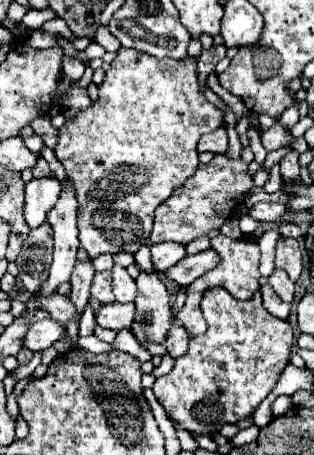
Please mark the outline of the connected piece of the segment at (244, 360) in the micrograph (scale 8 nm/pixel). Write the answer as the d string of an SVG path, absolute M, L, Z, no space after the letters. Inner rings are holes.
M213 287L205 291L201 299L201 311L209 325L207 333L201 337L191 337L187 353L175 361L175 367L167 375L157 377L153 385L153 393L161 403L161 407L165 409L167 417L175 425L181 425L185 431L189 431L193 437L215 435L225 423L237 423L253 415L257 405L277 385L293 351L293 329L289 321L277 319L275 315L265 311L261 301L261 291L257 291L253 299L239 301L233 299L229 291L221 287Z

